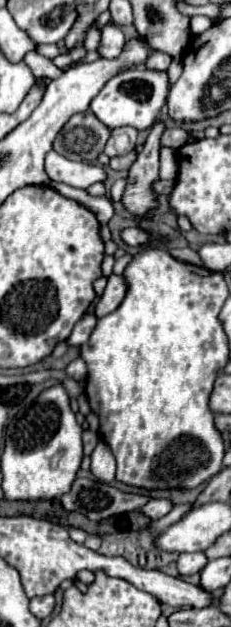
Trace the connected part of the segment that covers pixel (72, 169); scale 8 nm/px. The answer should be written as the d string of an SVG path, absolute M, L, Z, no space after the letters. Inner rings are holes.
M50 151L46 157L46 173L52 181L62 181L66 185L88 189L94 183L106 181L106 171L100 165L90 165L84 161L70 161L56 151Z

